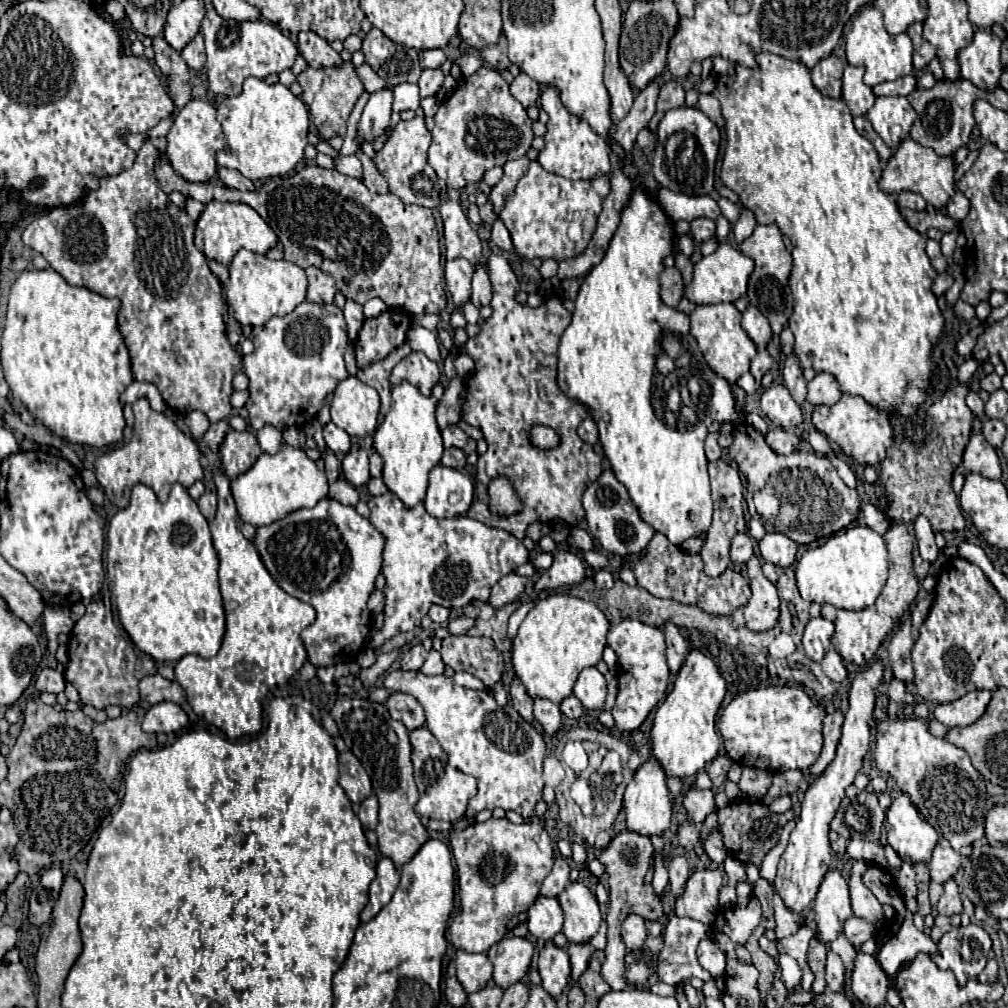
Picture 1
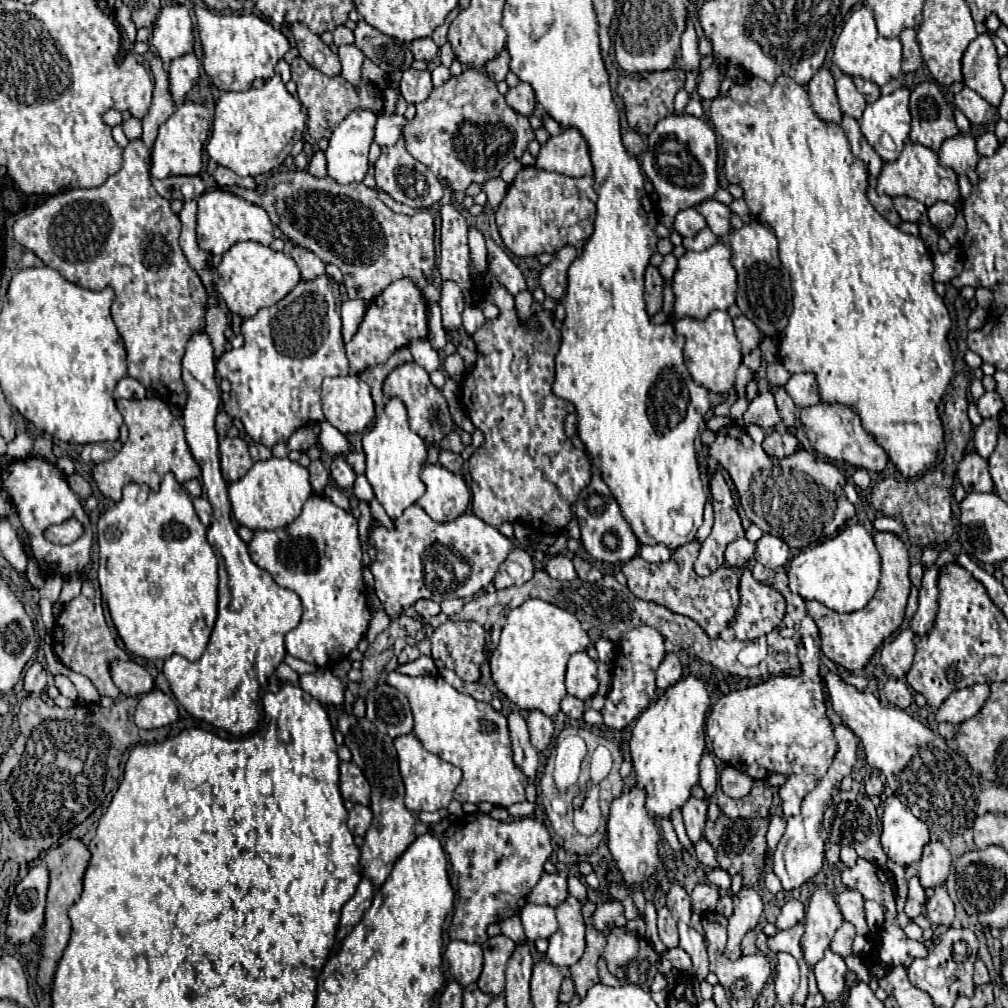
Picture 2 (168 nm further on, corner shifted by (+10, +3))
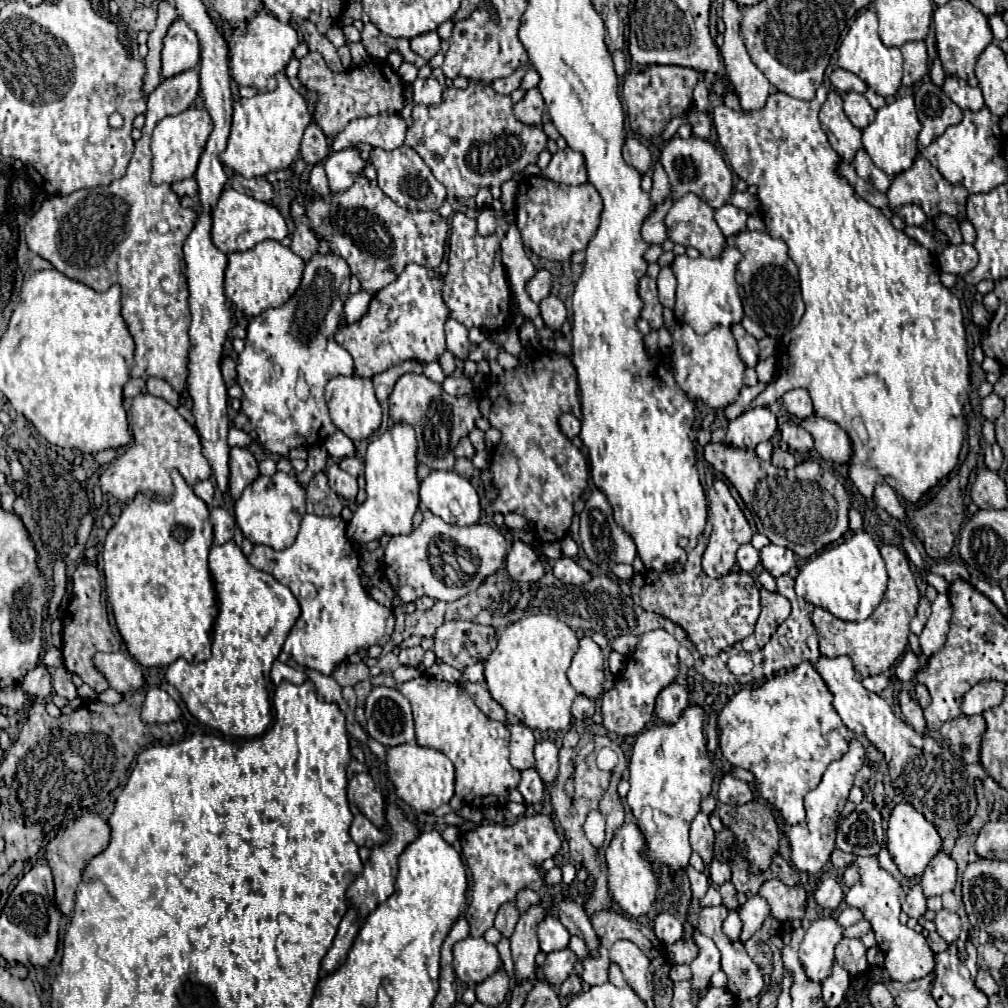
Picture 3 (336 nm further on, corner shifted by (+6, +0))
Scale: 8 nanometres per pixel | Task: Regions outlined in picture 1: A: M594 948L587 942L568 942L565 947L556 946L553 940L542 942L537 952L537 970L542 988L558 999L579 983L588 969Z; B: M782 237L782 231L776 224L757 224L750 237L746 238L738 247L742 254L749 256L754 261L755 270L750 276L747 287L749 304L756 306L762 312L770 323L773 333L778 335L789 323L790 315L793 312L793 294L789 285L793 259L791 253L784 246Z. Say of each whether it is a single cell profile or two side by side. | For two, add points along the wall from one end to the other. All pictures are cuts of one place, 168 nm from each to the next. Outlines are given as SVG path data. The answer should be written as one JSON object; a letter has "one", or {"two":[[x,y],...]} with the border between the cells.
{"A":{"two":[[565,946],[570,971],[568,982],[563,990],[564,992]]},"B":"one"}

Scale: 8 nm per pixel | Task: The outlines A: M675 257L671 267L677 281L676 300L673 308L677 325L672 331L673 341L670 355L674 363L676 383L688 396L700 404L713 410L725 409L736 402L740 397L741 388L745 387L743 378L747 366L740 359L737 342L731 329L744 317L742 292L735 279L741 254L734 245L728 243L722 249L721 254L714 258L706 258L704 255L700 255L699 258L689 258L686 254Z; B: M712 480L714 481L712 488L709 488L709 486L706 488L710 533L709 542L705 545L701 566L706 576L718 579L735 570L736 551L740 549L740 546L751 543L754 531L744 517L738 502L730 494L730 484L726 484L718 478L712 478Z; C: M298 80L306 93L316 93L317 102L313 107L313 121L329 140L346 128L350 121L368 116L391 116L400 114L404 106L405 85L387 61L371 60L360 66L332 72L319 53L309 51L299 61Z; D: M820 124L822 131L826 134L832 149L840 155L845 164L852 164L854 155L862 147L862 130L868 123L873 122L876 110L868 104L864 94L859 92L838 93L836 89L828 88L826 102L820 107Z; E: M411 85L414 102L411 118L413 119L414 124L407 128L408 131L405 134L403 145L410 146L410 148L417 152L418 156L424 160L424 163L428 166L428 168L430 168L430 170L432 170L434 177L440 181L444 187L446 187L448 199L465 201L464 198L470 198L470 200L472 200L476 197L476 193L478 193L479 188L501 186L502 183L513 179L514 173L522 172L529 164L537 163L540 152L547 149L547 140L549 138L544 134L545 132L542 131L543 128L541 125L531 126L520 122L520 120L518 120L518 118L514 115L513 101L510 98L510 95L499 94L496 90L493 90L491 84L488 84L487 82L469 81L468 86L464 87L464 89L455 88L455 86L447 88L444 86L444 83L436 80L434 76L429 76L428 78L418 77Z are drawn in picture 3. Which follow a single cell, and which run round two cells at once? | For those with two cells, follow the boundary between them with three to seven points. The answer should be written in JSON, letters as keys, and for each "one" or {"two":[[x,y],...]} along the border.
{"A":{"two":[[677,323],[683,321],[697,333],[705,333],[714,325],[719,324],[730,327]]},"B":"one","C":"one","D":{"two":[[842,94],[843,112],[849,121],[861,131]]},"E":{"two":[[444,86],[442,88],[441,100],[437,104],[423,105],[421,103],[414,103]]}}

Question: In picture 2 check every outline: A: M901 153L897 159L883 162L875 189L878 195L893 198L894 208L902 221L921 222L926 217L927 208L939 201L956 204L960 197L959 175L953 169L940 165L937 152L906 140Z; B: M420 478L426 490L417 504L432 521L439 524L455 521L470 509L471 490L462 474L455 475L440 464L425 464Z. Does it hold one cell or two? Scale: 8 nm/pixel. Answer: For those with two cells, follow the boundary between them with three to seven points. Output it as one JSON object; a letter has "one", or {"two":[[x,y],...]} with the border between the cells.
{"A":{"two":[[893,198],[900,195],[909,196],[919,200],[927,207]]},"B":"one"}

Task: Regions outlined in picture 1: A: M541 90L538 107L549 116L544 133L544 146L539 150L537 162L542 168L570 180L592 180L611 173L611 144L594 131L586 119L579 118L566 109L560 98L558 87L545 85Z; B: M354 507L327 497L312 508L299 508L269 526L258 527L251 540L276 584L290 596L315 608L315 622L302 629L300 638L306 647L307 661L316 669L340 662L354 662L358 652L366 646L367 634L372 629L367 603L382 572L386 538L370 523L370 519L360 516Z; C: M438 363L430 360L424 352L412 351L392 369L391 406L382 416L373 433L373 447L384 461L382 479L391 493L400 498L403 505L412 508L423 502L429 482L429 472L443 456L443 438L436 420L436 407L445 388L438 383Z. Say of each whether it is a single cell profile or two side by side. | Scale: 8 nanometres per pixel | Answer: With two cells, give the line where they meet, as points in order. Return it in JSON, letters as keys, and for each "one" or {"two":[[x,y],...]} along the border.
{"A":"one","B":"one","C":{"two":[[437,383],[427,395],[406,379],[402,379],[392,386]]}}

